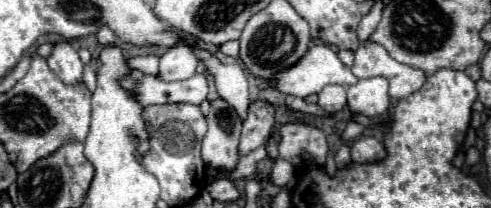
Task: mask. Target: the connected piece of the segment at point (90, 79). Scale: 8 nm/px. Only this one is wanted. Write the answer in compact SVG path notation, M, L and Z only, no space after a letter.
M92 58L92 60L84 66L84 76L82 76L82 80L84 80L84 84L86 84L90 90L96 88L96 68L98 68L98 60L96 60L96 58Z

